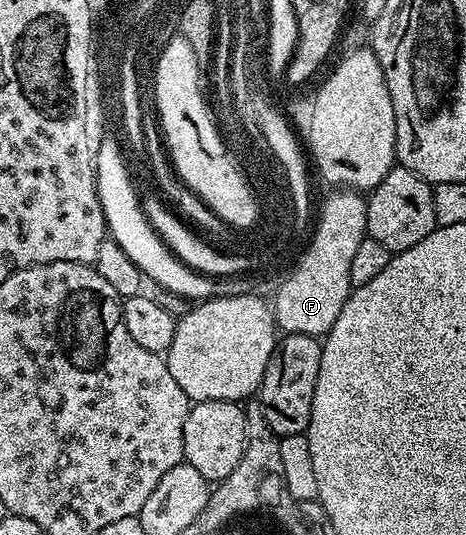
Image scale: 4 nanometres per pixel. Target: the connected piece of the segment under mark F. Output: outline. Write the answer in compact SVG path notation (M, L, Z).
M348 187L338 188L321 205L321 214L316 214L315 224L312 226L313 238L309 246L304 246L305 261L301 261L301 269L296 268L297 276L281 289L275 296L271 308L276 328L282 334L298 333L299 335L311 335L321 339L328 333L330 327L339 319L339 311L343 311L343 303L351 296L351 263L355 260L355 251L359 243L367 236L367 201L360 192Z

